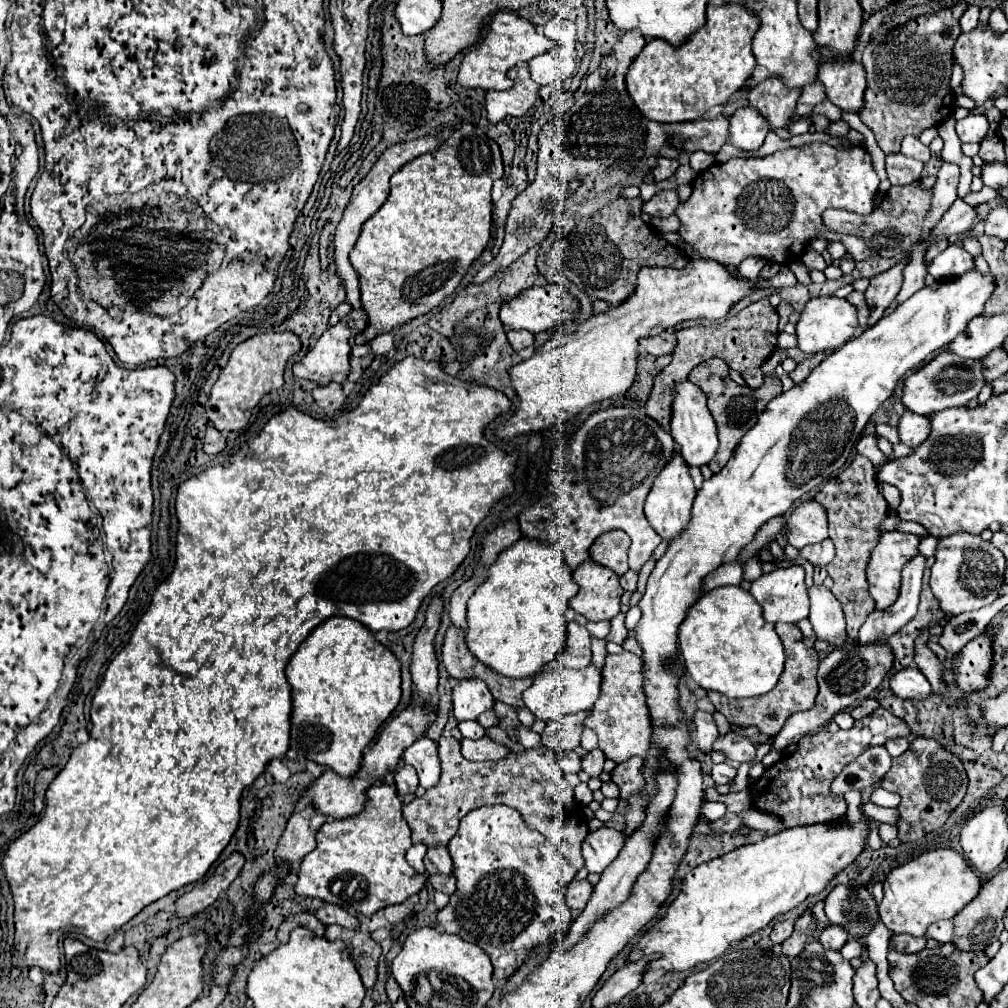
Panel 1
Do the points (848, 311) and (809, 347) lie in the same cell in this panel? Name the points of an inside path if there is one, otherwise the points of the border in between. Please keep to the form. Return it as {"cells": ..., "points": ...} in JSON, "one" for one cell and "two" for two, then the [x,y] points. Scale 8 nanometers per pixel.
{"cells":"one","points":[[811,347]]}

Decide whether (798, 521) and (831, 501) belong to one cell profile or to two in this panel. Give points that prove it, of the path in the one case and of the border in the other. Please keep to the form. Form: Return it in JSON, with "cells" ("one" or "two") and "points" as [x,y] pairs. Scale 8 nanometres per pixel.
{"cells":"two","points":[[813,500],[820,503],[820,505],[824,507],[824,509],[826,510],[829,525],[829,538]]}

